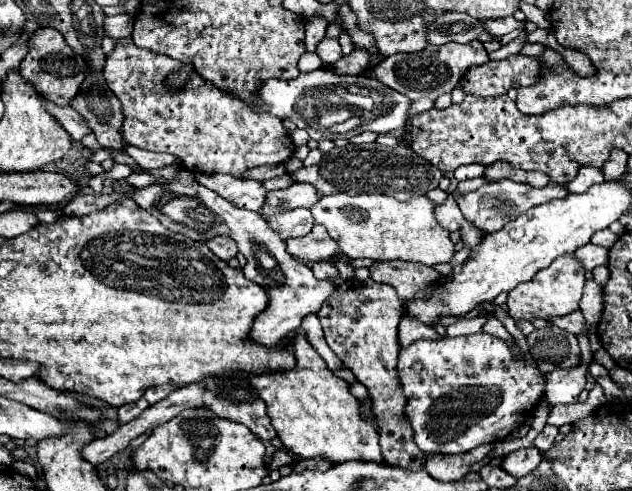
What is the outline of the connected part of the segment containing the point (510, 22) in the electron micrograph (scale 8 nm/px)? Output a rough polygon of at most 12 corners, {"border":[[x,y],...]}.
{"border":[[515,17],[483,21],[487,31],[503,37],[513,31],[525,31],[525,21]]}

